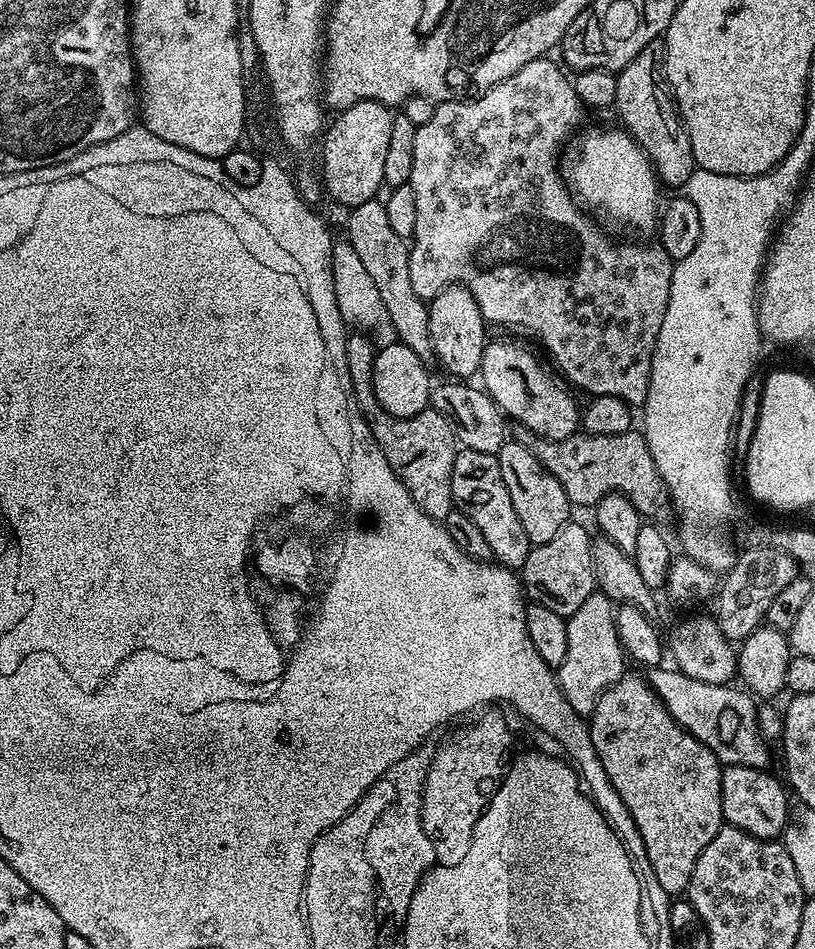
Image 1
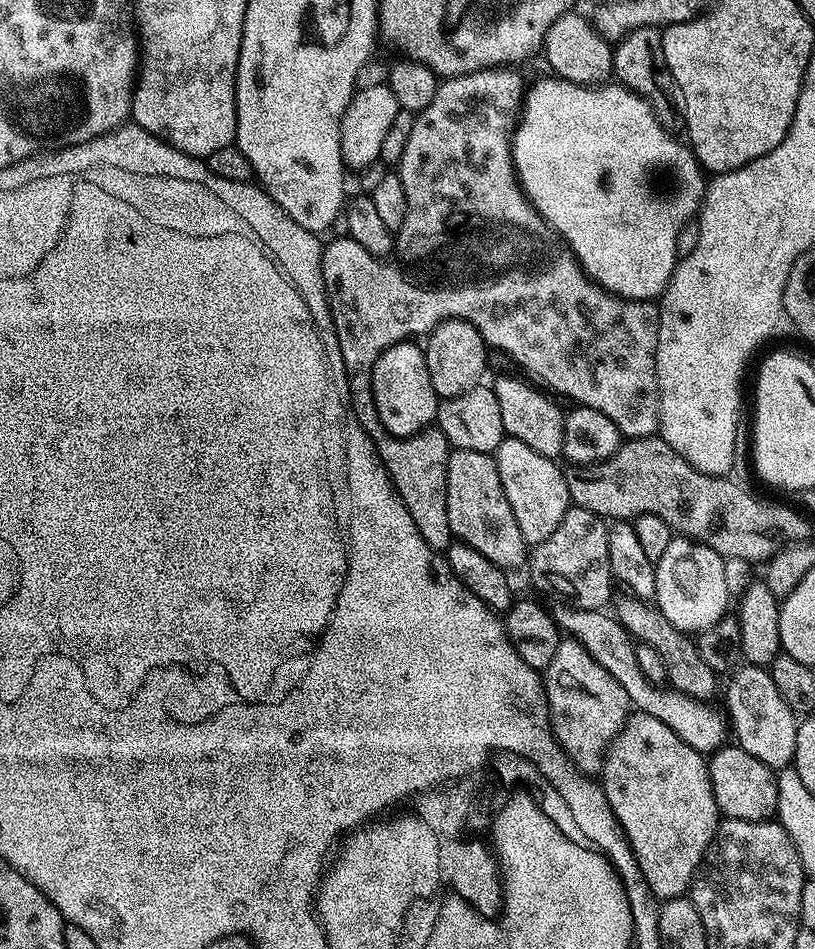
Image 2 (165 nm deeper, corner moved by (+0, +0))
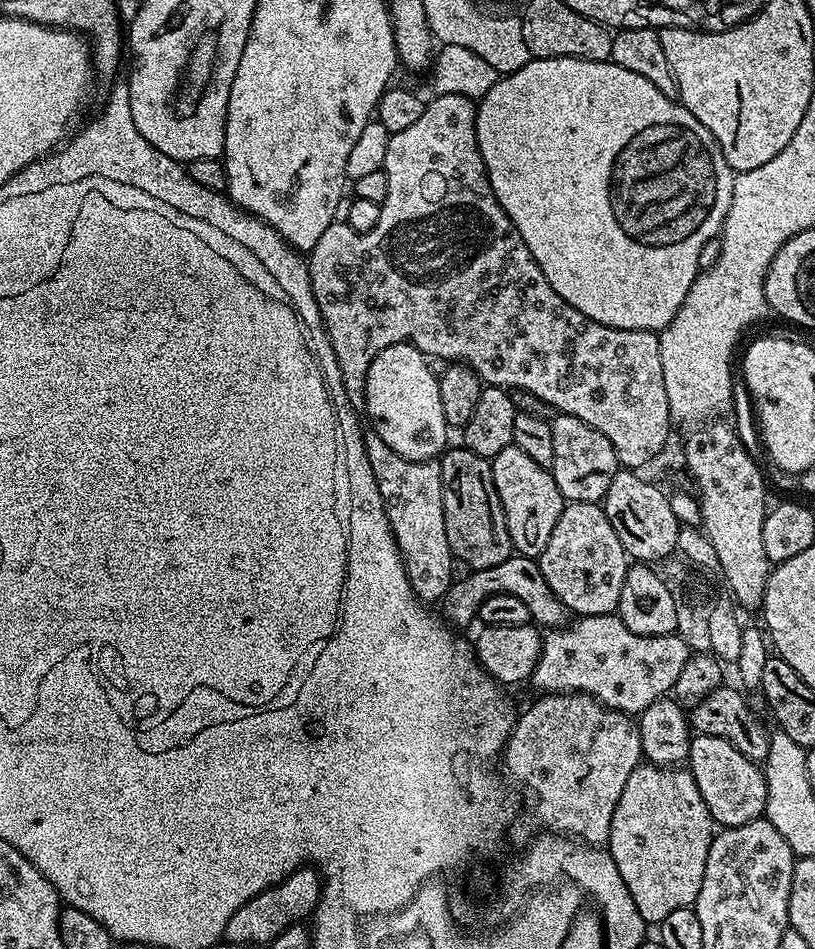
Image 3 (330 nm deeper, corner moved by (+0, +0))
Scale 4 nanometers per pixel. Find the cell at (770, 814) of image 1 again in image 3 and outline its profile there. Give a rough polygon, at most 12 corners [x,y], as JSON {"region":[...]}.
{"region":[[693,735],[686,768],[717,825],[764,816],[764,769]]}

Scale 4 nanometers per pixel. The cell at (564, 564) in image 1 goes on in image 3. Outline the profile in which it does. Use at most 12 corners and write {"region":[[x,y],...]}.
{"region":[[565,503],[538,563],[577,617],[619,609],[630,557],[600,504]]}

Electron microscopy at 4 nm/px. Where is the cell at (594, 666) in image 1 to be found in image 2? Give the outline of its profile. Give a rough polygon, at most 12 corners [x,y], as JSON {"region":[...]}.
{"region":[[561,639],[543,669],[556,743],[599,773],[630,715],[626,690]]}

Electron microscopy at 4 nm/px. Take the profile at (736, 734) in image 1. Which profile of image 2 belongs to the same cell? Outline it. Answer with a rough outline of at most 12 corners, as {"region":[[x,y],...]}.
{"region":[[560,598],[550,611],[626,690],[637,713],[666,722],[711,754],[725,717],[709,703],[649,683],[615,615]]}

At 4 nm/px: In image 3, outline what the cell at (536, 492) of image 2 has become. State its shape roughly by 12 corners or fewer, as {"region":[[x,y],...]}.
{"region":[[515,446],[491,457],[513,549],[539,558],[566,503]]}

